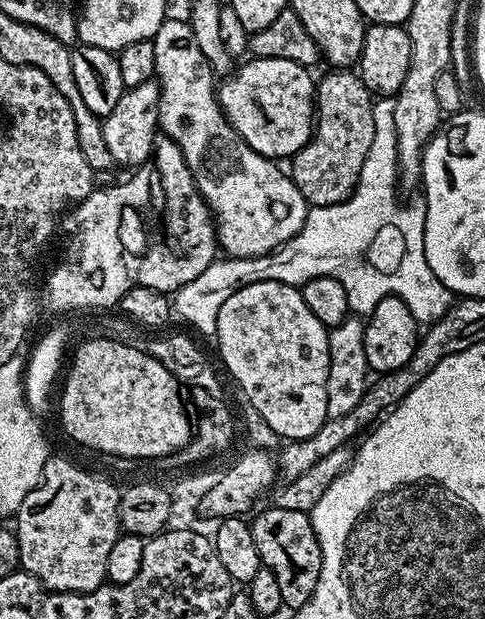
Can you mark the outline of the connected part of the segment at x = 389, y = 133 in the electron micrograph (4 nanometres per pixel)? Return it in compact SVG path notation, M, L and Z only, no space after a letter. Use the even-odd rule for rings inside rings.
M382 95L373 102L374 130L368 159L360 171L358 185L346 201L335 205L307 208L304 227L292 240L259 257L222 255L215 259L192 283L176 293L176 309L186 313L186 321L195 334L213 338L218 332L220 307L244 287L261 281L275 281L300 287L317 277L340 279L348 291L351 314L362 315L362 293L370 293L370 245L402 245L402 241L424 241L426 206L401 205L398 202L398 147L394 97Z

